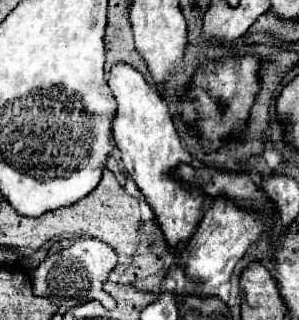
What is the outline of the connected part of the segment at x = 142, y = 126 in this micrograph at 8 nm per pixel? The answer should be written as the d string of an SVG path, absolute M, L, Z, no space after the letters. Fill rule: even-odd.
M118 63L112 67L108 85L118 101L118 115L114 119L114 139L118 151L122 153L122 165L140 189L140 193L144 195L146 203L152 207L156 221L166 235L168 247L174 251L176 263L180 263L182 245L186 245L194 235L198 223L202 221L202 207L212 197L206 195L200 187L184 185L174 175L178 165L194 165L194 159L182 147L168 105L160 97L160 93L152 85L148 85L136 69L132 69L126 63Z

